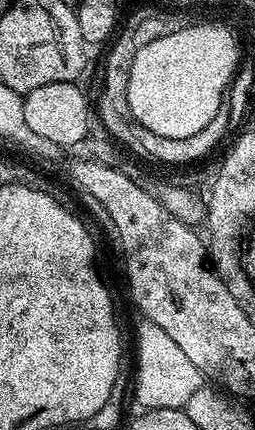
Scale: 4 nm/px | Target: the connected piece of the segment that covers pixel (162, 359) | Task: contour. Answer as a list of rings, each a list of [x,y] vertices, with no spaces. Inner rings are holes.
[[[138,321],[137,326],[137,402],[145,410],[182,409],[191,396],[203,387],[203,375],[185,353],[159,328],[159,324]]]

